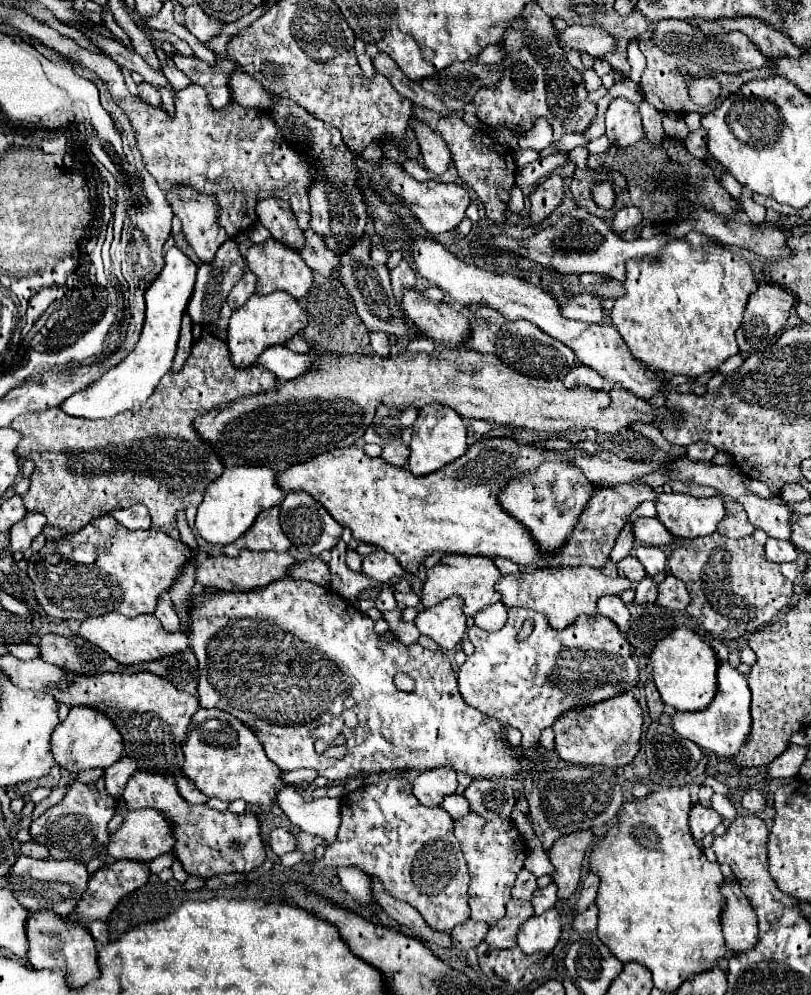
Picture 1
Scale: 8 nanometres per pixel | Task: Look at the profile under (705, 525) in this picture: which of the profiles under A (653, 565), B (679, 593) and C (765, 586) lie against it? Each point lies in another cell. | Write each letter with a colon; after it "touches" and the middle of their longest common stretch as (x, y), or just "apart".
A: apart
B: apart
C: touches (703, 536)

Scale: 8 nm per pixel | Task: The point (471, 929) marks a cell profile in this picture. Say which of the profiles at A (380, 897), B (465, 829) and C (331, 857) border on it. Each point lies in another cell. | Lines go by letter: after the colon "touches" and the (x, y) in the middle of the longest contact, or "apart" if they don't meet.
A: touches (451, 940)
B: touches (479, 921)
C: touches (458, 924)

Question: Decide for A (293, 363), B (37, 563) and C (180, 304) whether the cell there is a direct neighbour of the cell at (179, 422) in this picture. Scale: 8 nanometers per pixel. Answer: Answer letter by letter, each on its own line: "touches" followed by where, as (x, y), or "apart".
A: touches (268, 370)
B: touches (88, 523)
C: touches (116, 414)

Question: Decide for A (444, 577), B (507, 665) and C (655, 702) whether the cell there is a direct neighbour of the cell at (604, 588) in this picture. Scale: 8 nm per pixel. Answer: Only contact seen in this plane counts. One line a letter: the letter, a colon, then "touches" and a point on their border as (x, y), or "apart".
A: touches (497, 590)
B: touches (547, 617)
C: apart

